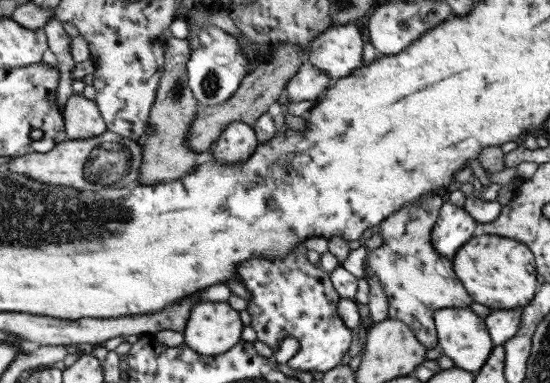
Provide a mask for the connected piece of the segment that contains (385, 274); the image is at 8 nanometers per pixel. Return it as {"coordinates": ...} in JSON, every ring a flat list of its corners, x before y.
{"coordinates":[[433,195,419,204,409,203,384,218,376,229,382,236,381,246,367,252,368,267,380,280,388,298,388,318,409,326,425,349,433,349,438,344,434,323,436,310,467,308,473,302,471,296,465,292,466,288,457,280,452,261,441,256,431,242,431,233,439,218,442,203,439,195]]}

